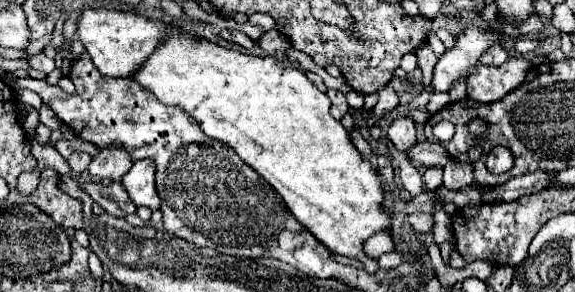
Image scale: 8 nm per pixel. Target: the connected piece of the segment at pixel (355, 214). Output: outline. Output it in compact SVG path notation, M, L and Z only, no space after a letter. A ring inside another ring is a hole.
M169 24L167 32L169 34L165 34L153 54L137 66L131 78L153 92L159 102L185 110L209 138L233 148L247 166L277 190L291 214L333 254L359 260L369 274L377 272L379 260L365 254L363 242L377 232L393 230L391 214L383 206L385 190L379 172L353 146L345 126L329 114L329 96L321 92L303 70L287 60L279 62L275 56L251 56L227 50L175 24Z

